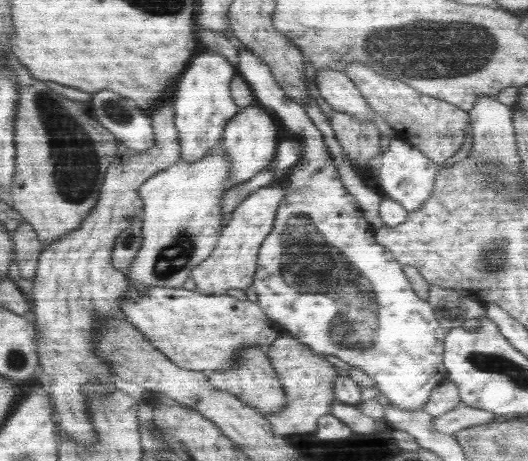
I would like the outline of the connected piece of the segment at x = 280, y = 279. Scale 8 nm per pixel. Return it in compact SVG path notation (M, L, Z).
M238 41L238 62L236 71L240 74L241 78L249 85L249 88L253 92L255 101L259 106L266 109L272 116L280 119L280 122L286 127L286 133L290 133L300 141L302 145L301 159L299 160L288 174L288 178L284 181L284 199L277 210L277 215L274 221L273 229L270 234L264 239L264 242L260 245L257 269L254 273L252 284L249 286L250 290L254 290L258 296L257 303L261 306L264 314L276 325L280 325L284 332L292 335L292 337L298 339L302 344L306 344L313 352L320 353L322 355L331 354L337 356L340 360L346 362L355 369L362 370L369 376L369 383L375 385L381 394L384 394L388 398L389 402L399 406L401 409L416 410L423 409L427 398L430 396L431 390L438 385L446 382L449 378L447 369L443 363L443 340L447 332L438 324L437 316L431 304L423 298L420 298L414 289L411 287L410 281L402 270L402 265L392 256L392 253L381 244L376 242L374 238L374 227L370 225L362 214L354 196L351 196L342 181L340 181L340 175L334 165L333 157L328 151L328 147L324 143L322 133L313 124L310 118L307 116L304 106L296 101L286 98L286 94L280 90L268 66L258 58L258 55L252 54L250 49L247 49L246 45L242 45Z

